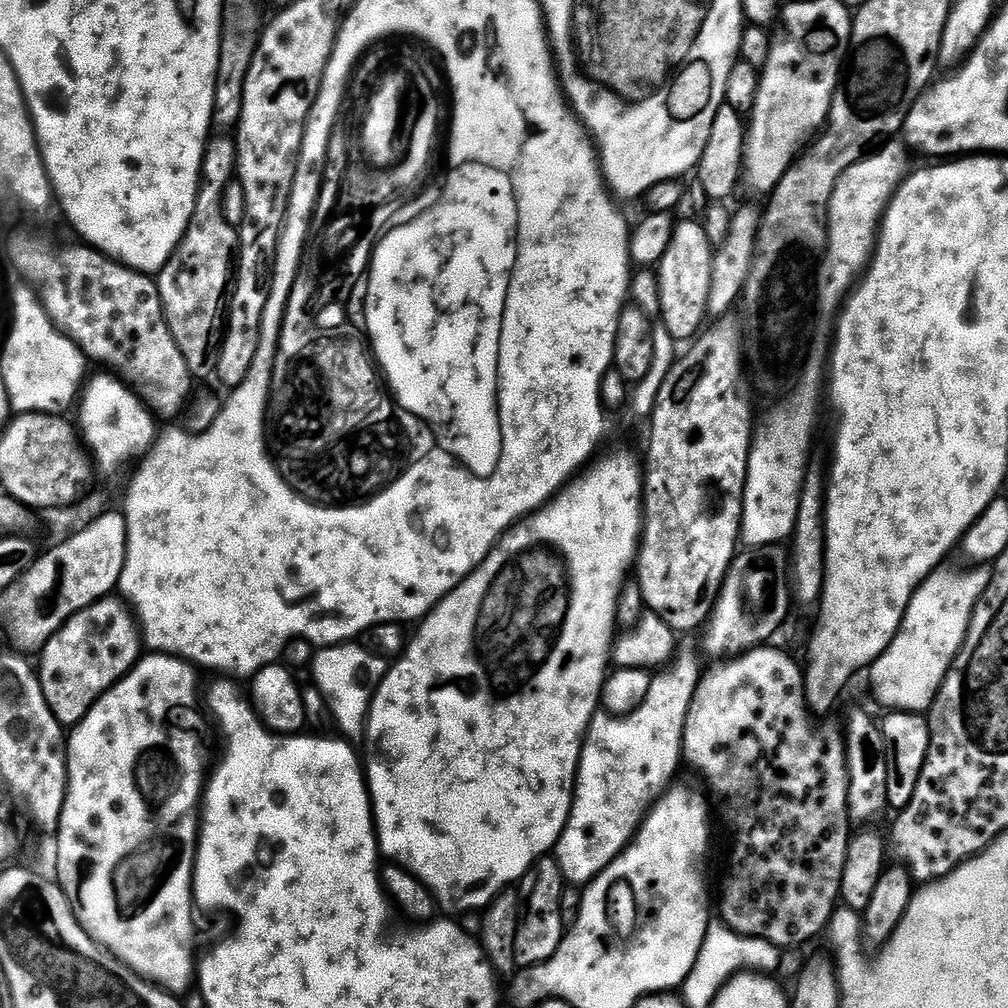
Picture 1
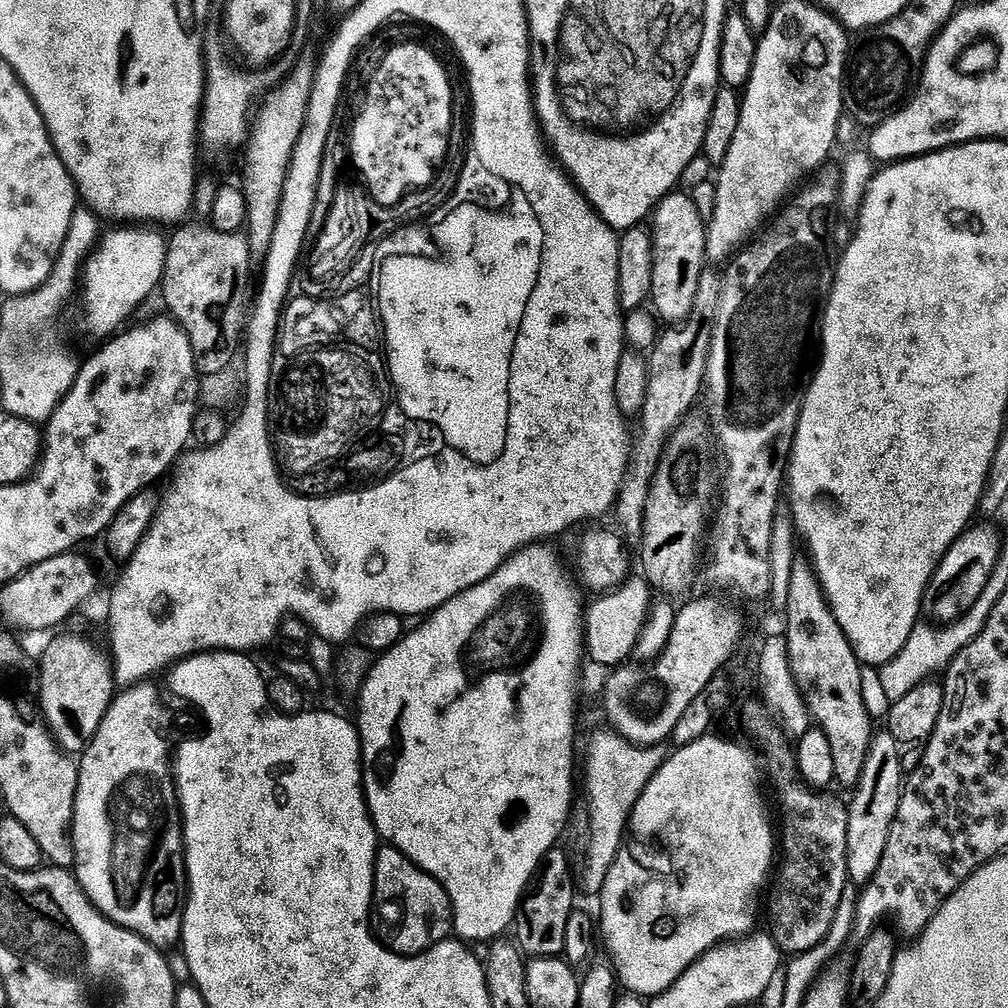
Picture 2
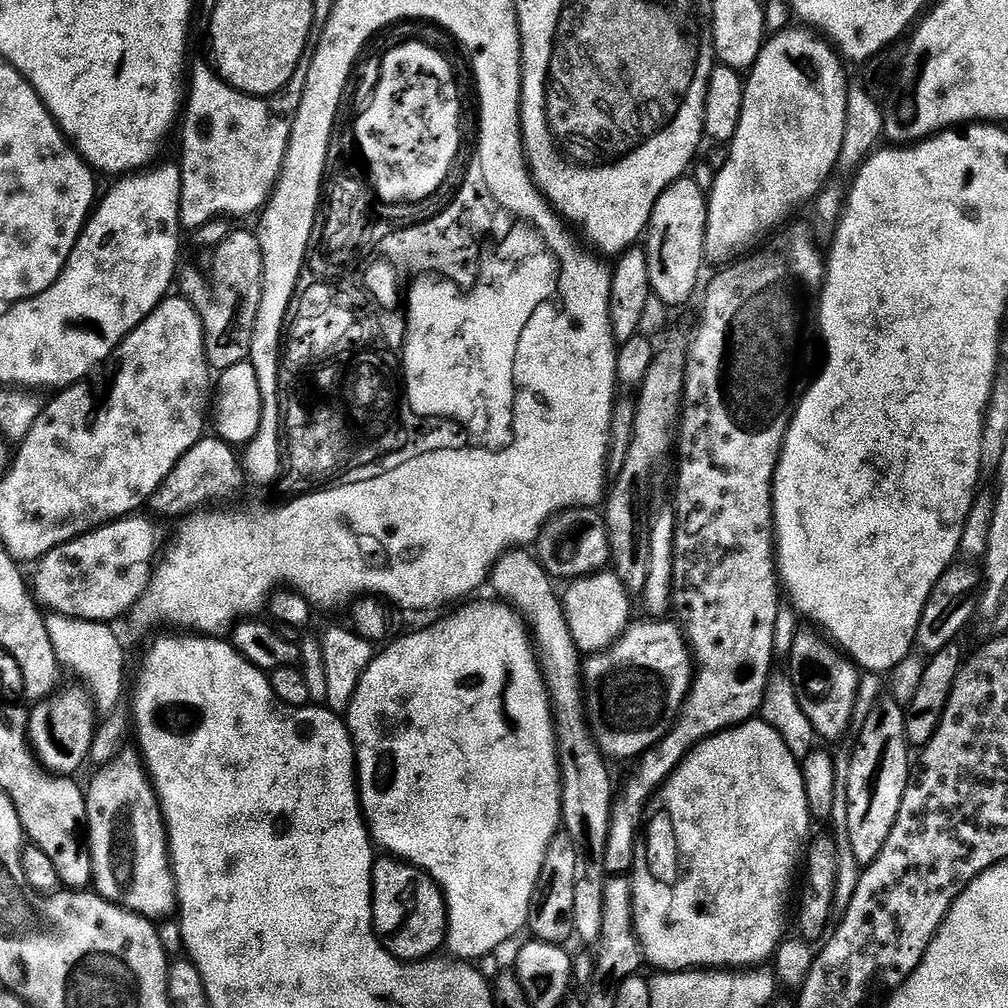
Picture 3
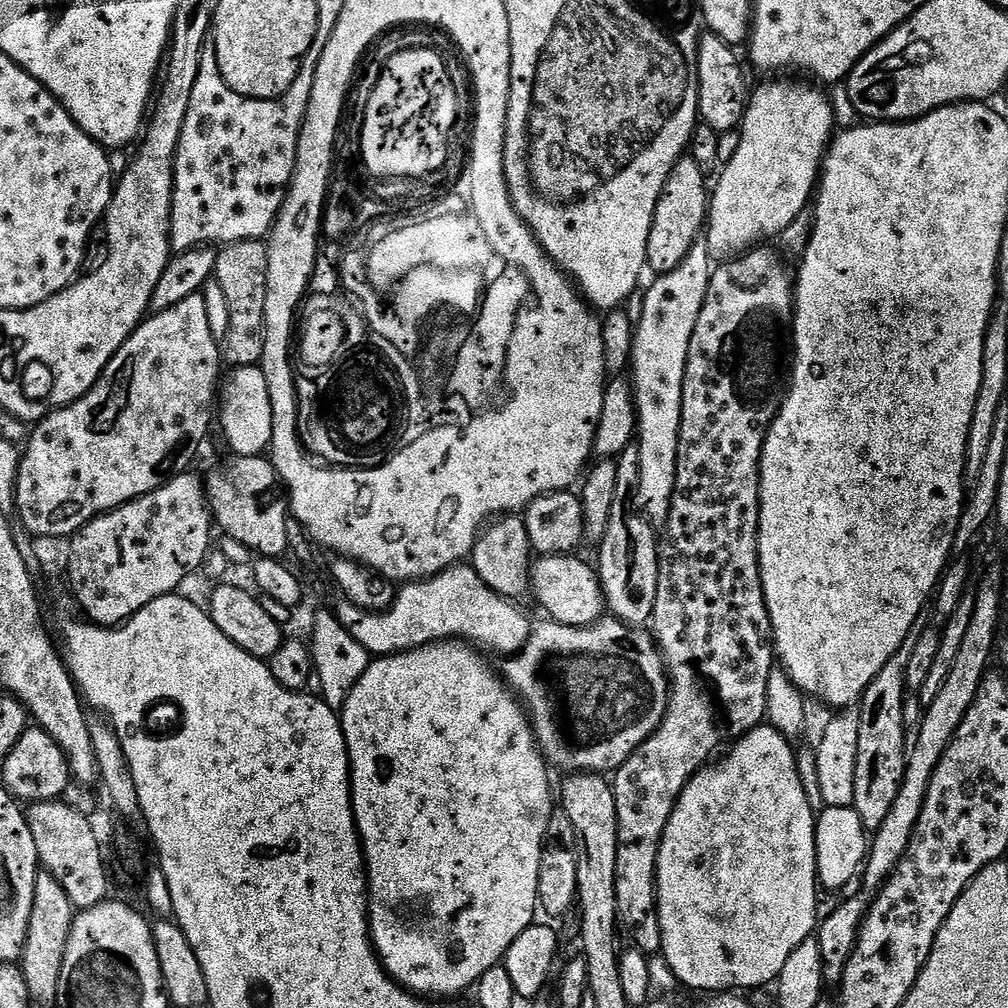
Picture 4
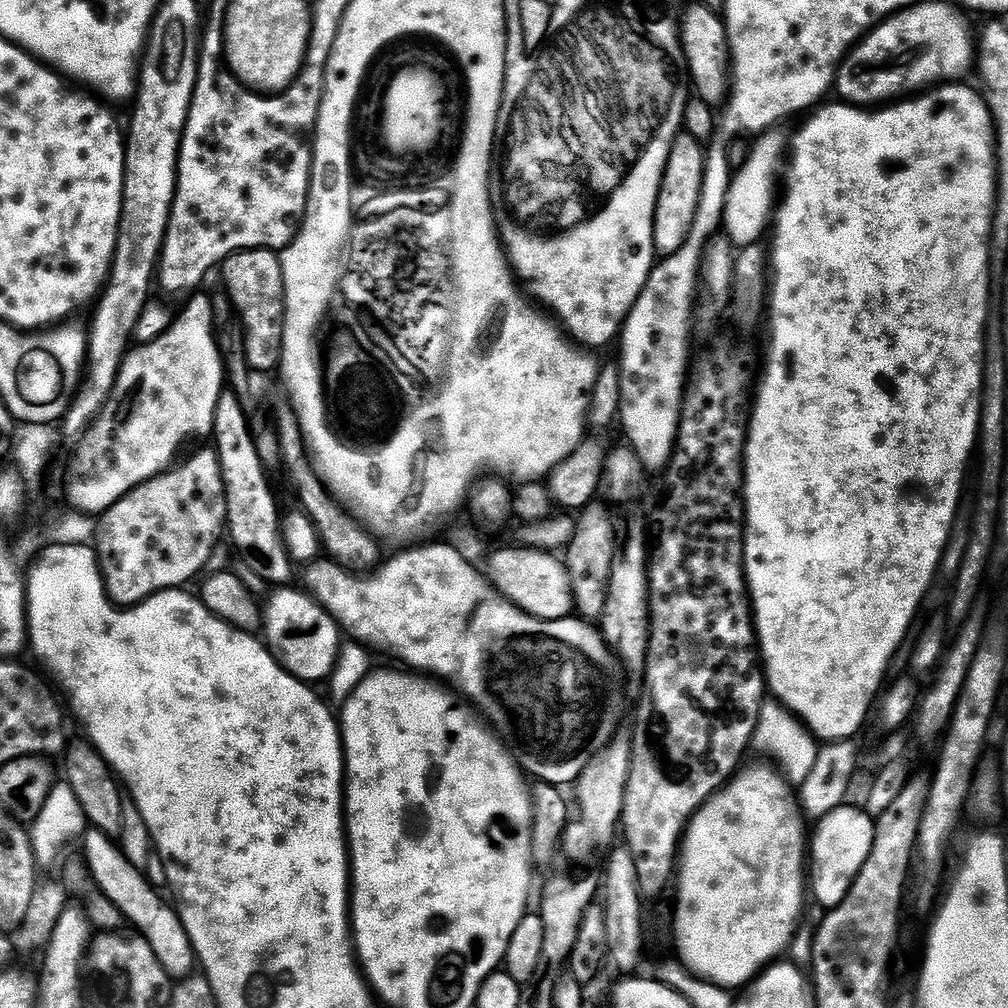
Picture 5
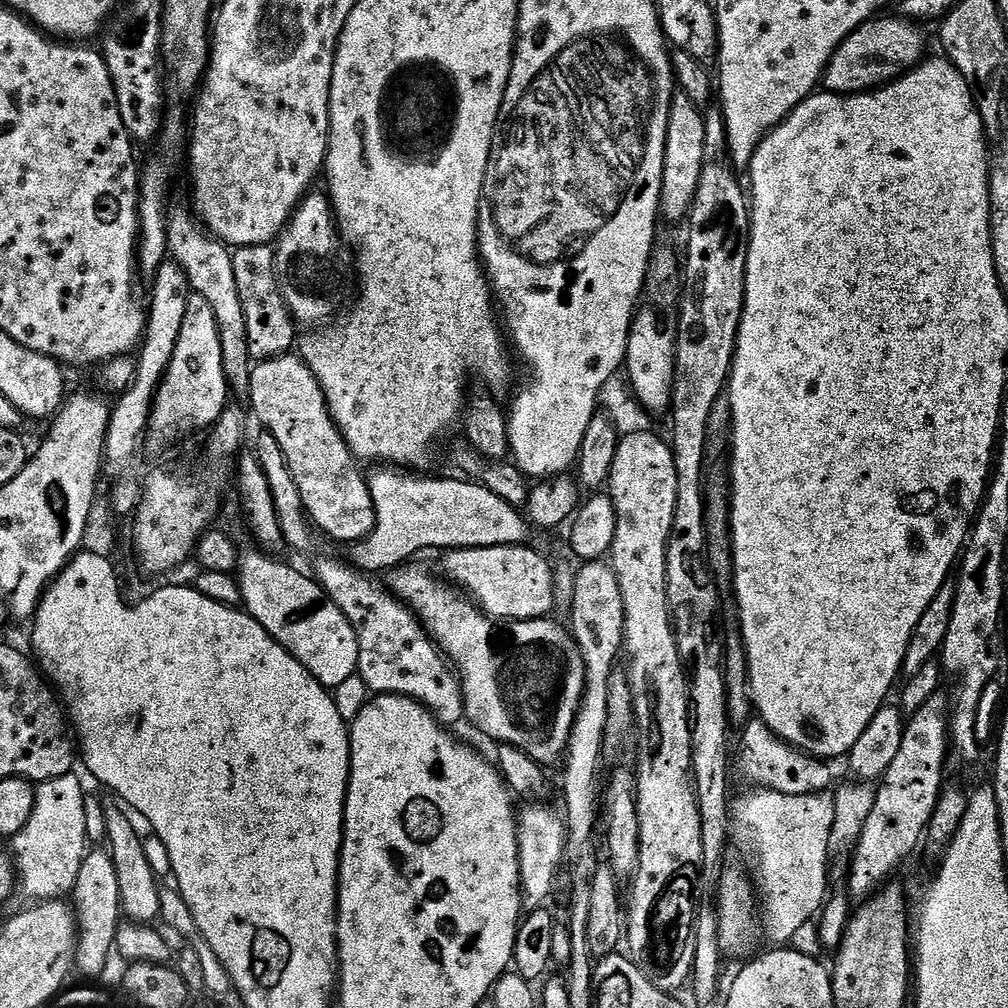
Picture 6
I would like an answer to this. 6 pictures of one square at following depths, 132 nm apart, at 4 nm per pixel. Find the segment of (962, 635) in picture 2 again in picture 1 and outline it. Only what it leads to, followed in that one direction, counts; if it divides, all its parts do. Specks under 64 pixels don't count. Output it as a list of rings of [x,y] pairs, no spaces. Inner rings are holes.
[[[972,566],[969,572],[931,572],[916,588],[910,606],[902,618],[896,637],[879,658],[870,666],[871,695],[876,695],[880,704],[885,704],[888,710],[907,710],[923,713],[932,707],[932,699],[940,690],[940,683],[952,664],[956,652],[962,646],[964,636],[968,633],[968,624],[972,621],[972,611],[980,601],[980,596],[992,580],[992,570],[988,566]]]

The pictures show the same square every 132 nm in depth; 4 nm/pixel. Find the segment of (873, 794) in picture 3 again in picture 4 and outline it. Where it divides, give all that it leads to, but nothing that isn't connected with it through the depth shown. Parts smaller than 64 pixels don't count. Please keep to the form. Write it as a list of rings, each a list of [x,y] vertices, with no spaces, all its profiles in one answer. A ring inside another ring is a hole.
[[[923,612],[915,619],[914,626],[903,640],[902,646],[875,676],[860,700],[858,763],[855,766],[853,809],[859,814],[865,829],[870,832],[875,832],[885,821],[904,780],[908,749],[906,740],[904,744],[906,726],[903,722],[905,674],[918,640],[931,625],[928,615],[929,613]]]

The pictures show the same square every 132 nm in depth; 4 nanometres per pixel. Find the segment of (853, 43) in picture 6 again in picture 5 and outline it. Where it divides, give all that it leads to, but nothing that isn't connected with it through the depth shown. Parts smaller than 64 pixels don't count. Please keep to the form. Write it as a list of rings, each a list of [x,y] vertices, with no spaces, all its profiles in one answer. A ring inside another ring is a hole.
[[[913,3],[912,7],[895,13],[882,24],[877,24],[859,44],[855,45],[845,56],[836,74],[835,91],[840,91],[839,99],[853,106],[859,100],[871,100],[874,106],[884,106],[888,102],[884,96],[890,97],[892,102],[900,100],[908,94],[904,88],[912,88],[915,93],[931,89],[933,86],[943,85],[945,82],[956,82],[968,71],[974,68],[974,32],[968,29],[969,17],[955,3],[952,4],[920,4]]]

